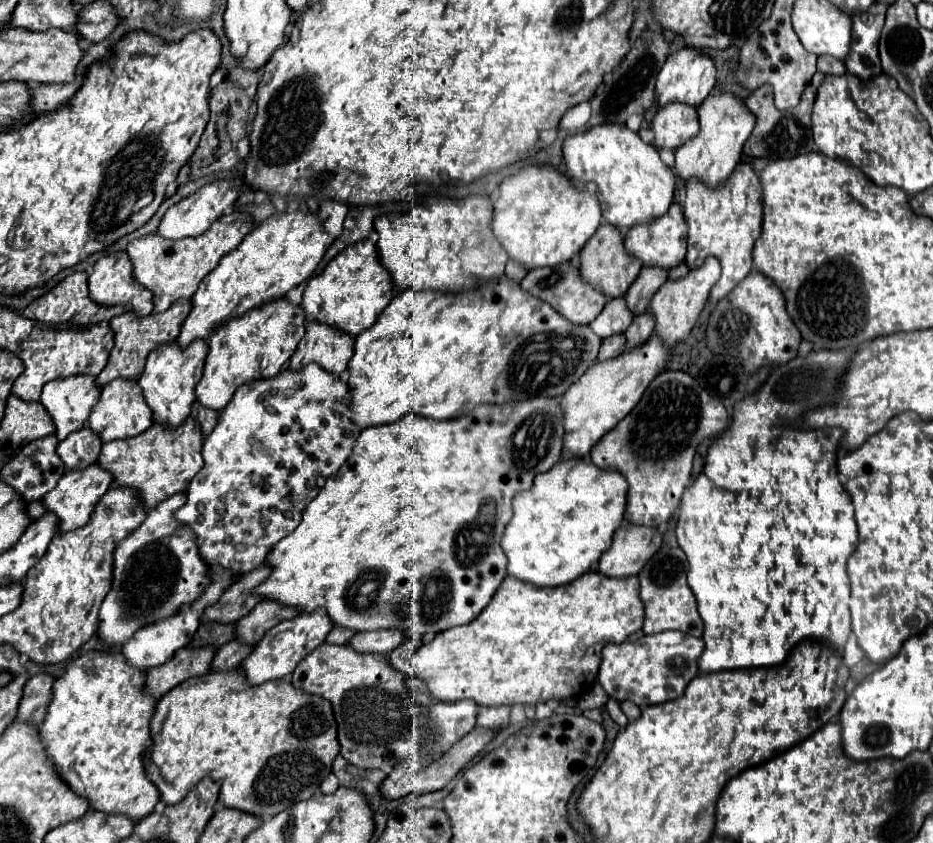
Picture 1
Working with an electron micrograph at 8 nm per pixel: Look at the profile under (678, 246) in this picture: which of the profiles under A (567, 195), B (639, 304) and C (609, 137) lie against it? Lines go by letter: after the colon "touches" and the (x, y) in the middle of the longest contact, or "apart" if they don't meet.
A: apart
B: touches (656, 268)
C: touches (650, 223)

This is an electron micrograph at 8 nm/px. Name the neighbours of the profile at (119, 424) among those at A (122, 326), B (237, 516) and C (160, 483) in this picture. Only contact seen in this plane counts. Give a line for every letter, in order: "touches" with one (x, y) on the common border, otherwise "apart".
A: touches (118, 378)
B: apart
C: touches (131, 436)

